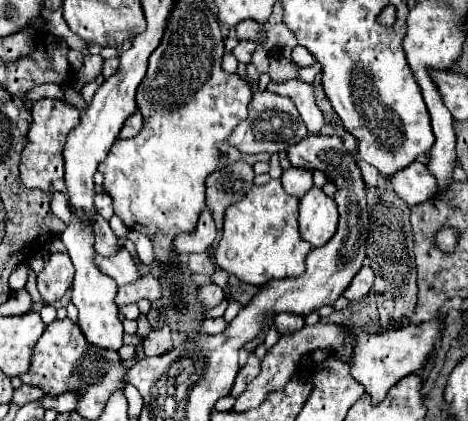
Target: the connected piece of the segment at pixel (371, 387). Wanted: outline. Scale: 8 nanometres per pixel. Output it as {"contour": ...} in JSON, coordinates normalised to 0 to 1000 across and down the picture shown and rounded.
{"contour":[[[927,755],[897,774],[872,770],[855,784],[833,784],[816,793],[786,793],[778,784],[765,784],[756,798],[756,836],[748,855],[752,898],[761,898],[761,907],[778,917],[795,960],[812,960],[850,903],[872,888],[889,888],[910,865],[919,836],[932,827],[936,803],[944,798],[944,784],[949,765],[940,755]]]}

